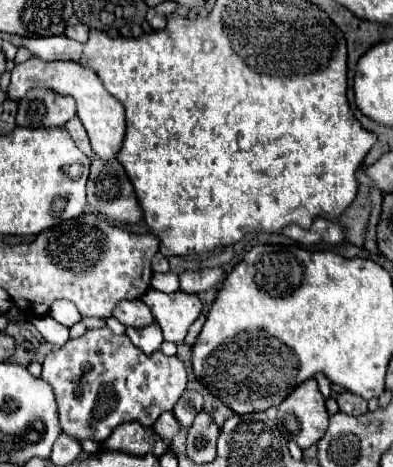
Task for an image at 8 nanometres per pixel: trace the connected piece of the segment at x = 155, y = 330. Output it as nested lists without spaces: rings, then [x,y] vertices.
[[[151,323],[151,325],[141,327],[141,329],[127,327],[127,337],[131,339],[131,343],[137,349],[141,349],[147,355],[157,351],[161,347],[161,343],[163,343],[163,333],[161,333],[161,327],[157,323]]]

